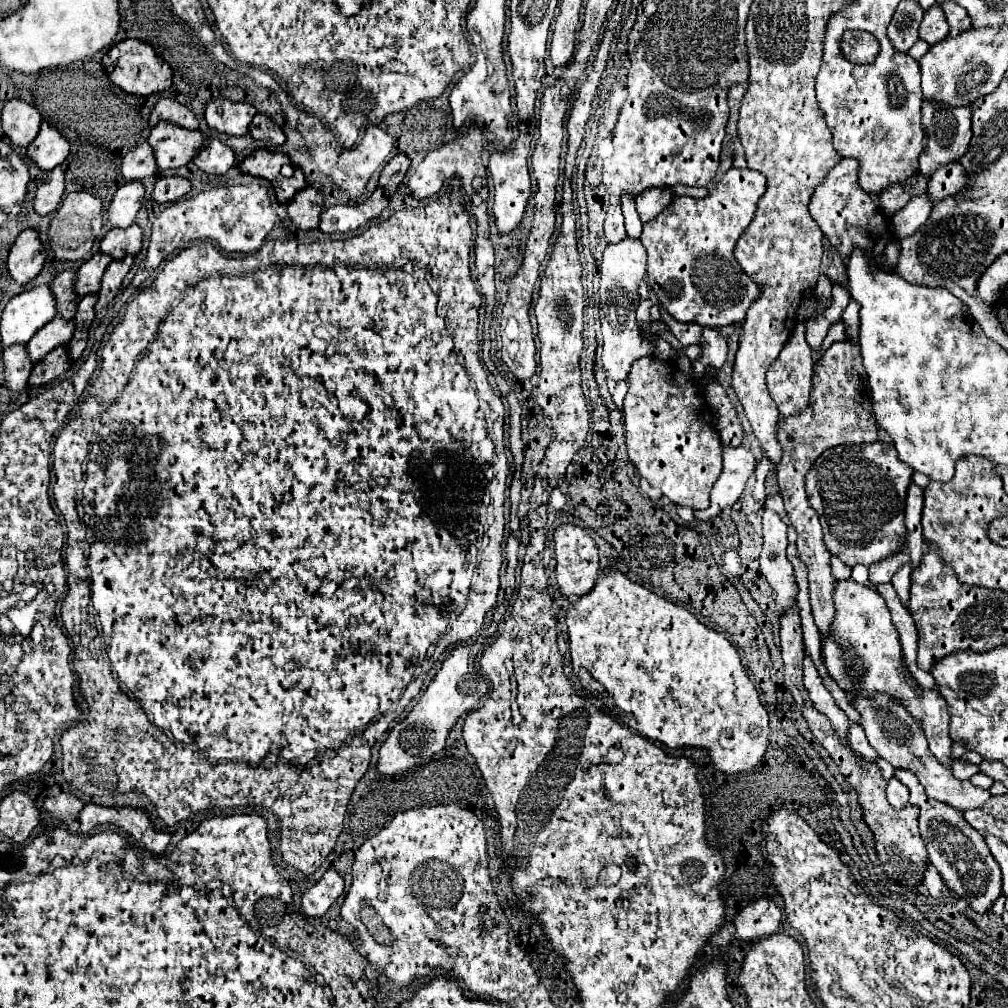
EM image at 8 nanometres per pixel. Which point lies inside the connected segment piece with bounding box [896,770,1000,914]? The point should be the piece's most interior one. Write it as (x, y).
(958, 852)

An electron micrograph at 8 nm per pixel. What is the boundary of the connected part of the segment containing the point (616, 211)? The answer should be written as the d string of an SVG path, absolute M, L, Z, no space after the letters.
M610 206L606 220L604 220L604 236L610 244L616 244L620 240L626 238L626 230L624 230L624 216L622 210L618 206Z

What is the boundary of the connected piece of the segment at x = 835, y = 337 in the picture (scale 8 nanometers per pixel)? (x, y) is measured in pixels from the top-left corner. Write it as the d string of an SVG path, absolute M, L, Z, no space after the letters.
M836 322L836 324L830 326L828 336L826 336L824 344L822 344L822 350L826 350L828 346L832 346L832 342L838 342L838 340L846 340L846 332L844 332L844 324L842 322Z

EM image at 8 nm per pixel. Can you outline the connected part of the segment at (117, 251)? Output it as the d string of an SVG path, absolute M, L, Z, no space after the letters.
M138 224L128 228L112 228L100 242L100 252L110 254L114 260L124 258L126 254L138 254L142 248L142 230Z

